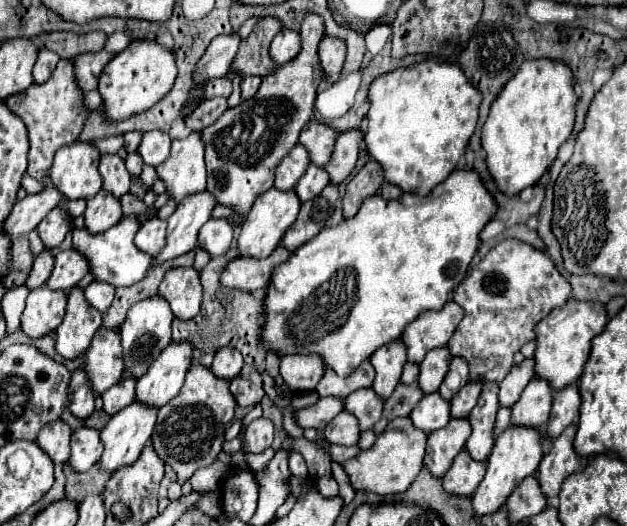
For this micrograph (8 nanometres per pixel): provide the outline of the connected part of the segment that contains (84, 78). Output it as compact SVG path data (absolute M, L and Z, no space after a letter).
M102 49L96 53L86 53L74 57L74 67L76 67L76 79L82 91L92 91L98 87L98 79L106 63L114 57L114 53Z

